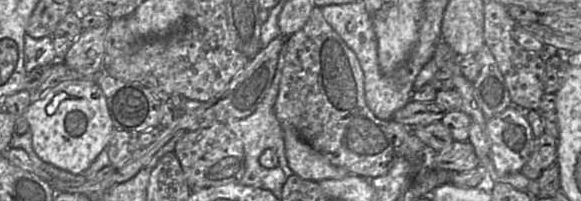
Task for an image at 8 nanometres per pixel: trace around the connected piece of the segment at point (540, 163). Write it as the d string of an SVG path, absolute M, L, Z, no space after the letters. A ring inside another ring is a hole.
M543 133L541 136L535 137L533 151L520 172L528 179L537 180L544 170L556 162L556 159L557 140Z

